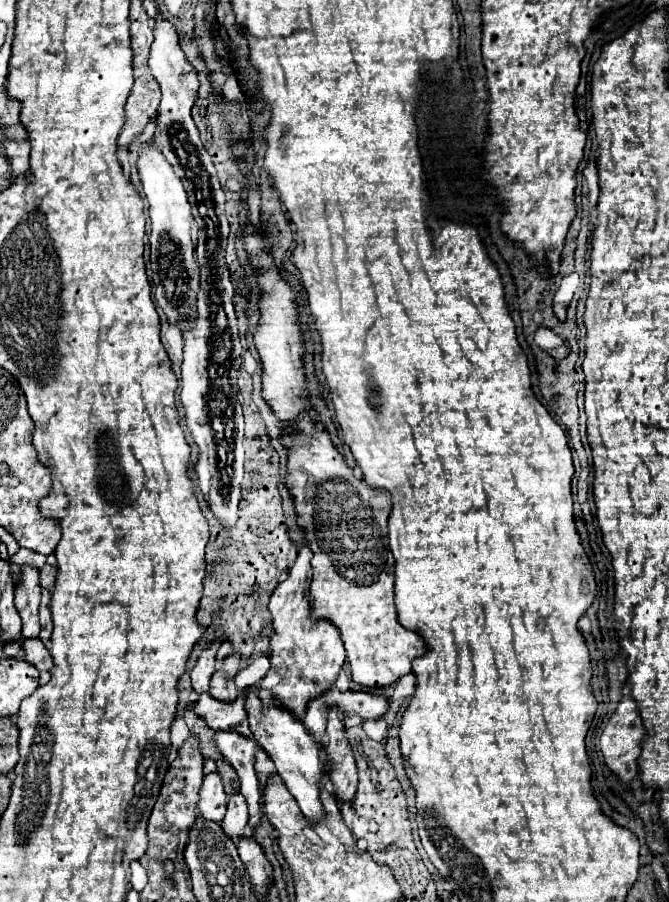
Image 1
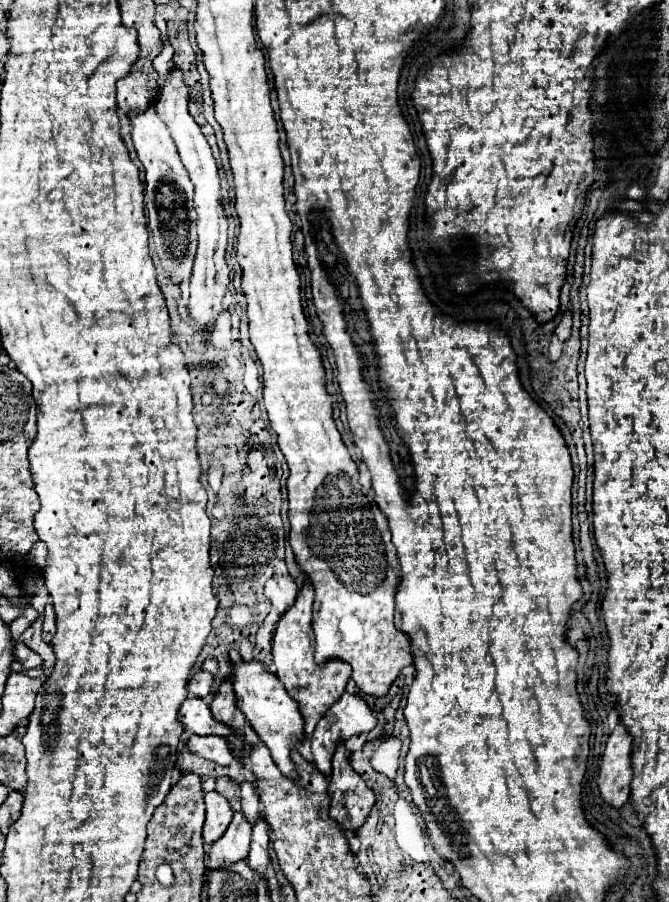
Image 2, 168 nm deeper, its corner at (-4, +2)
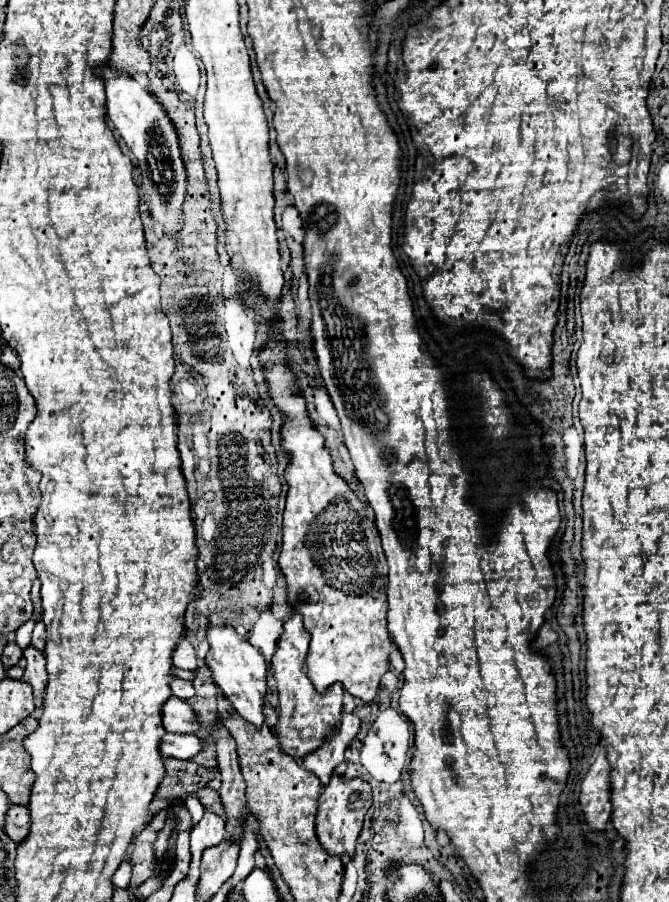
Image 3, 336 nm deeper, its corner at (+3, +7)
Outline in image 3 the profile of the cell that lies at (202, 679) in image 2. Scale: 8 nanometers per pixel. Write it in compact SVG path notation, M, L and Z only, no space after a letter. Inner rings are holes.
M175 679L171 683L171 691L175 697L179 699L191 699L195 695L195 687L193 687L193 681L189 679Z

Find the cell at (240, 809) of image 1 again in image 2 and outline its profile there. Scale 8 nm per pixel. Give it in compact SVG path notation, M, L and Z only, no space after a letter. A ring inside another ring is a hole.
M236 812L226 834L208 848L208 870L228 868L238 860L246 860L250 850L252 826L246 822L242 812Z

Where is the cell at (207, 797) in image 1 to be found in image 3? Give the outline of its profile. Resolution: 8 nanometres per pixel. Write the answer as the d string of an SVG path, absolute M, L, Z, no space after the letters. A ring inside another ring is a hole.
M205 809L201 821L191 829L191 855L193 857L199 855L199 859L201 859L203 849L221 843L227 837L225 835L227 831L223 829L223 825L225 825L225 821L219 815Z

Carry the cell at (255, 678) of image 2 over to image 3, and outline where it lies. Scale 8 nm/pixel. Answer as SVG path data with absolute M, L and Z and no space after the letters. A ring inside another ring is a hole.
M209 625L207 629L207 639L209 639L209 653L205 657L205 663L209 665L213 673L213 681L221 687L223 695L231 701L235 711L249 723L253 723L257 729L263 723L263 705L267 703L267 663L263 655L249 645L241 635L231 625L223 627L213 627Z

